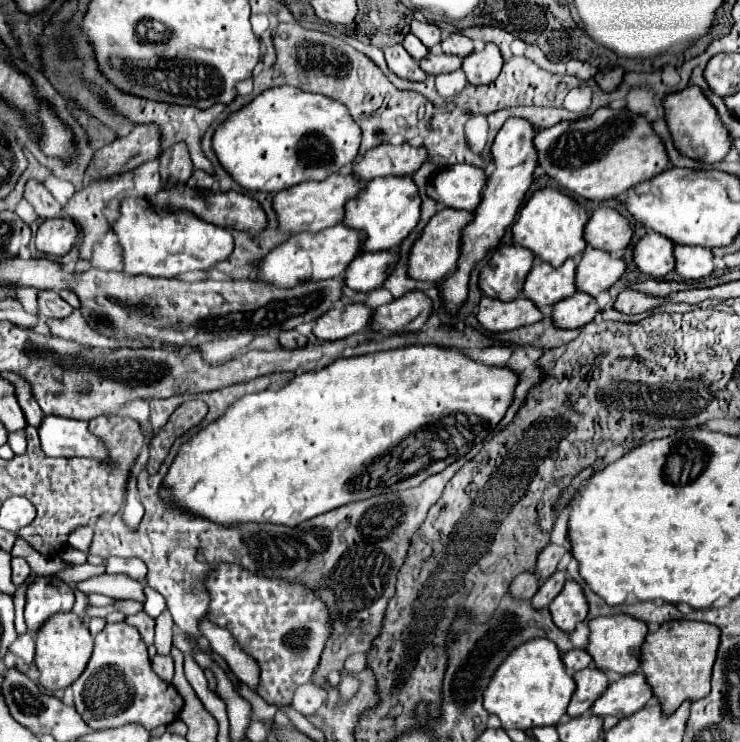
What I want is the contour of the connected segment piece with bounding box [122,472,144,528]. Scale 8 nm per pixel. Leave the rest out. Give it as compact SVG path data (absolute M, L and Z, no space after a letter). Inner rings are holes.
M130 472L128 482L126 482L126 502L124 502L124 510L122 510L122 518L126 520L126 524L130 528L136 528L140 518L144 514L144 508L138 500L138 488L136 488L136 472Z

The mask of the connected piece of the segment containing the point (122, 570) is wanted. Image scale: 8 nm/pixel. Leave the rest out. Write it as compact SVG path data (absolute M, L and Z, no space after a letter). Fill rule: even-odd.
M110 558L106 564L108 574L126 574L136 582L144 582L146 564L138 558Z

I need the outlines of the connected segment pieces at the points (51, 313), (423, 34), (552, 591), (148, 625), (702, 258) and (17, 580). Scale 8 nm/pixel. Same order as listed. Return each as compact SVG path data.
M40 290L38 306L40 306L40 314L46 318L64 318L72 312L72 306L64 302L54 290Z
M412 20L412 34L418 36L422 40L422 44L426 44L428 48L436 48L440 44L440 28L436 24L428 24L428 22L418 22Z
M566 570L554 572L554 574L540 586L540 590L534 594L534 598L532 598L534 608L544 608L544 606L548 606L548 604L560 594L564 582L566 582Z
M140 612L140 614L134 614L134 616L126 616L126 624L134 626L142 634L144 642L148 646L152 646L152 642L154 642L154 618L152 616L148 616L146 612Z
M676 246L676 272L686 280L698 280L714 272L714 254L702 246Z
M12 558L12 582L16 586L22 586L30 574L32 570L24 558Z

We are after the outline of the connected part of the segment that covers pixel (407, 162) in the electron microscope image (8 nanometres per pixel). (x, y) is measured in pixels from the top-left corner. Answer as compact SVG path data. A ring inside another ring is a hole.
M408 142L404 144L380 144L366 152L362 160L354 166L354 174L368 182L378 176L404 176L404 174L414 174L424 162L428 160L426 148L422 146L410 146Z

